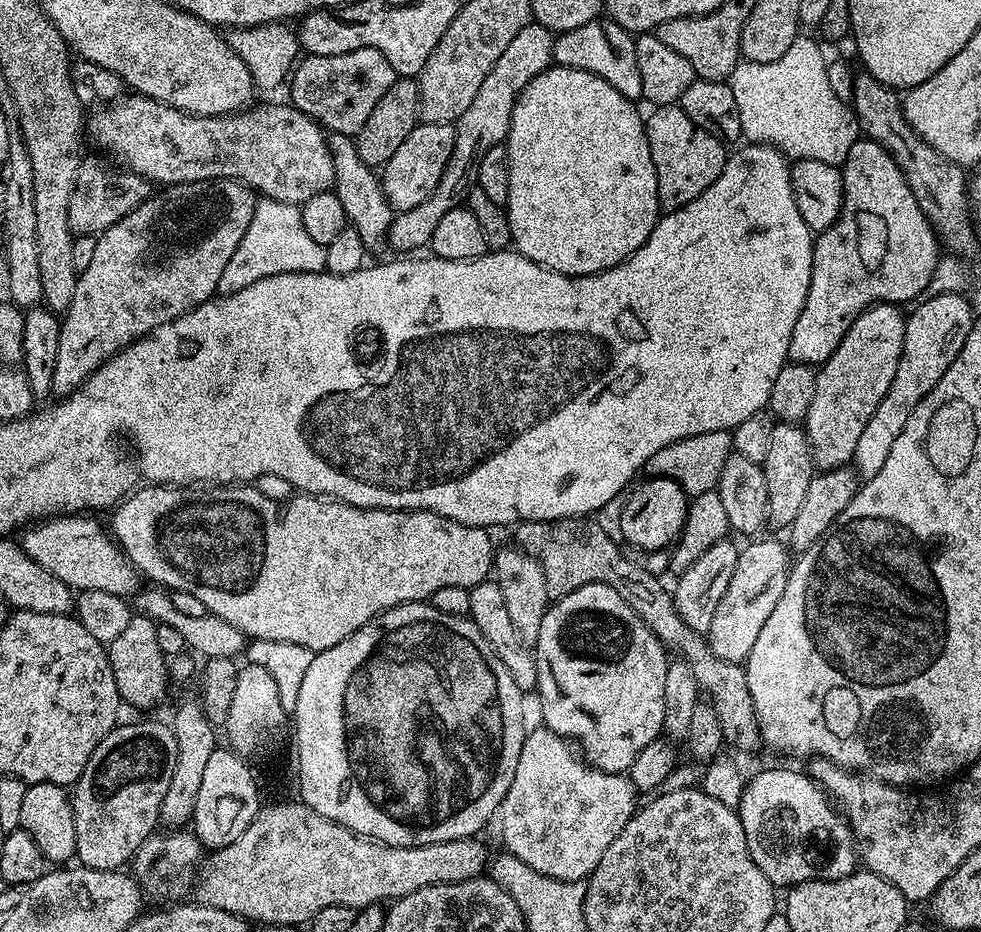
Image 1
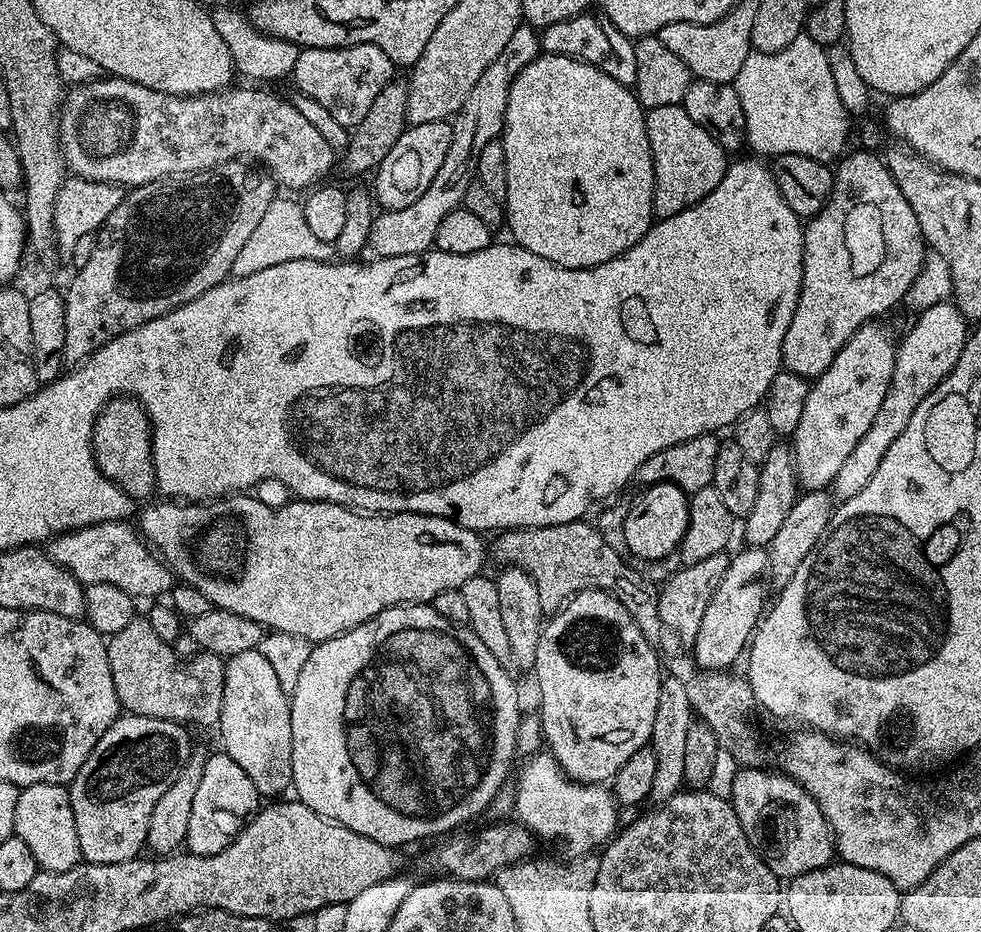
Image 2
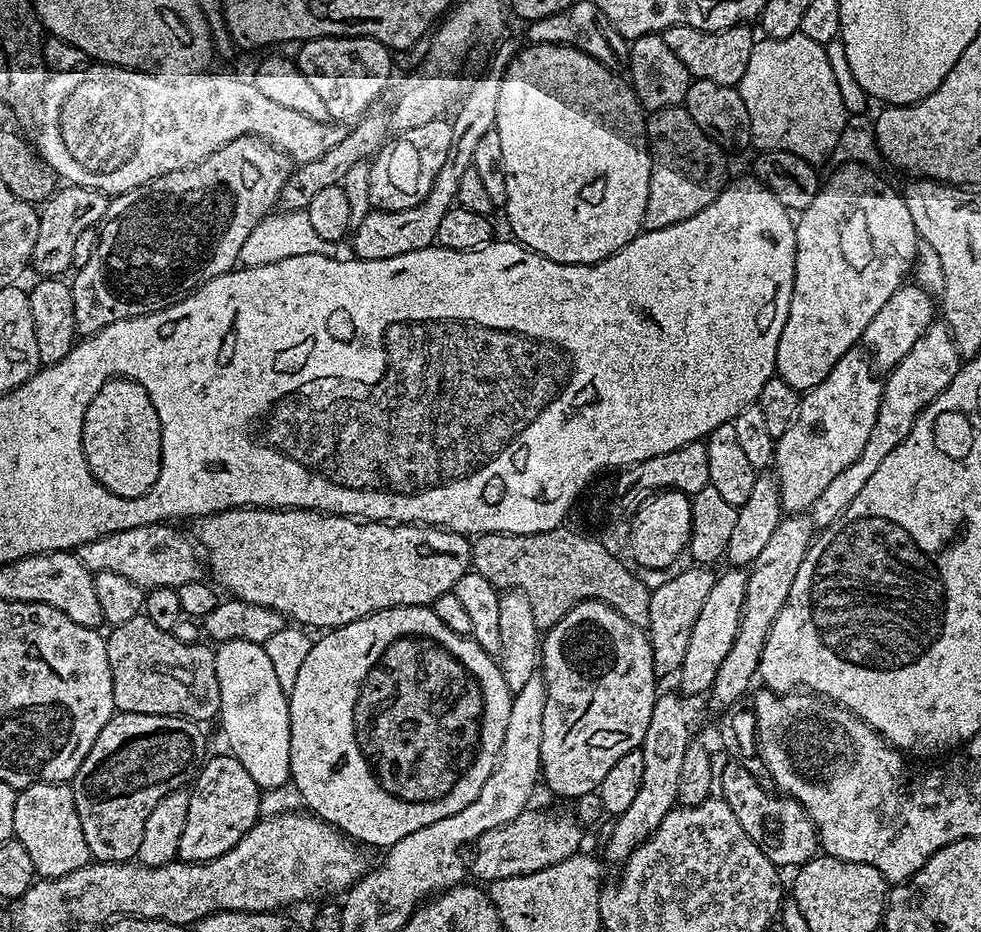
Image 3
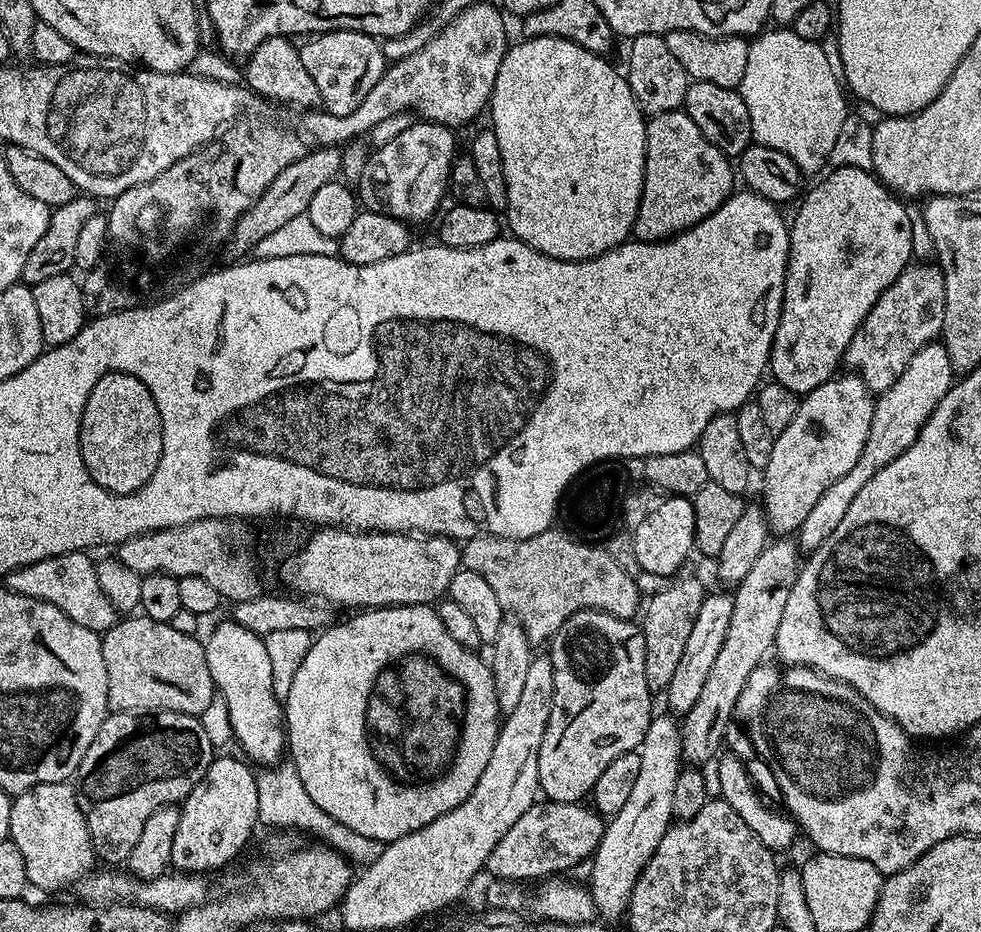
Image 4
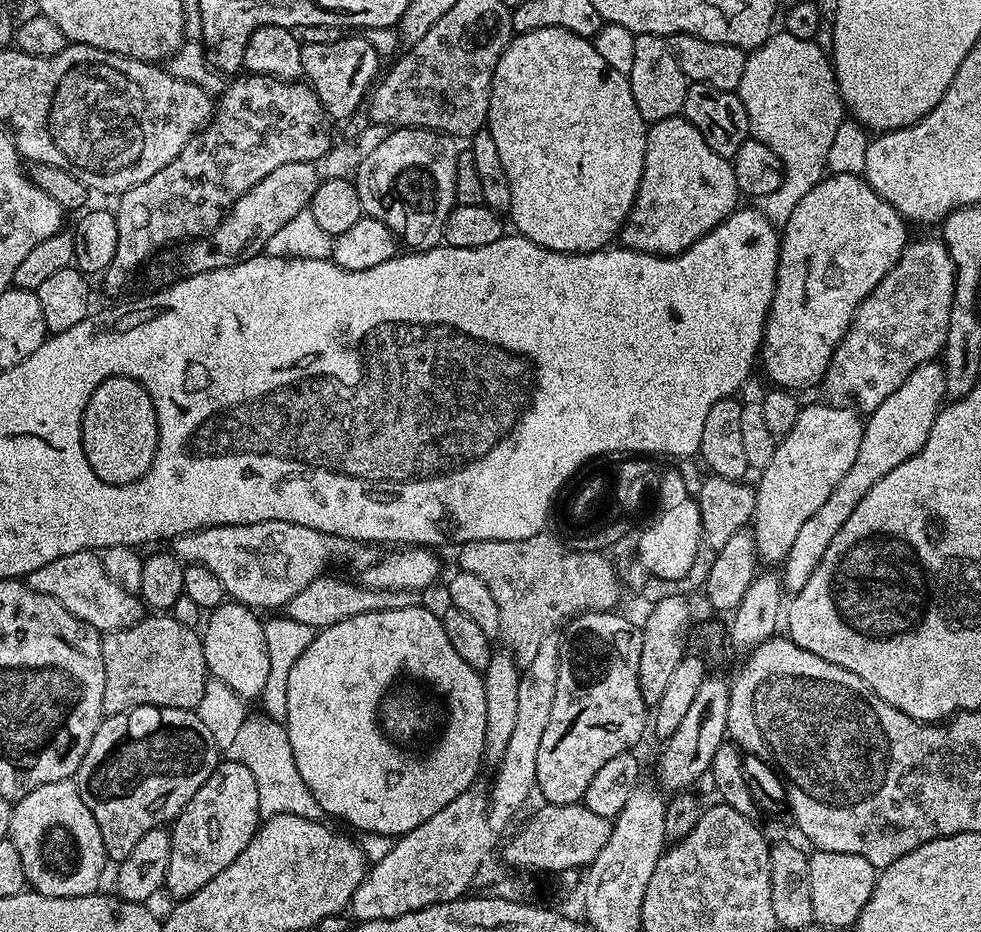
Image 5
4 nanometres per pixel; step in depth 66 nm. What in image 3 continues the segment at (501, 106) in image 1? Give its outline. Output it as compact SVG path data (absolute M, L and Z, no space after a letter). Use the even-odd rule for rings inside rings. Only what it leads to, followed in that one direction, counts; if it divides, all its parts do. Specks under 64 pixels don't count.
M504 38L495 45L496 53L492 56L492 69L485 76L480 77L472 84L472 89L464 96L456 117L451 117L452 145L450 154L446 154L446 162L442 170L438 170L438 178L430 190L430 194L416 208L407 208L397 212L382 212L372 210L366 214L362 224L354 228L351 233L352 240L351 255L357 260L381 260L382 258L398 258L398 254L410 254L414 250L430 248L436 244L438 226L442 218L456 204L458 194L458 180L466 170L472 168L474 149L478 141L487 132L493 131L496 126L496 115L498 114L498 93L502 91L502 78L508 68L508 63L516 57L518 44Z

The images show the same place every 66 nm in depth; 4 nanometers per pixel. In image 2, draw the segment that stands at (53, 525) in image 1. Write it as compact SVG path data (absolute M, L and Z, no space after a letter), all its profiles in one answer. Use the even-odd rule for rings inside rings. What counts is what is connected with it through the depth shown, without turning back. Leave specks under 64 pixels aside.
M111 520L63 532L50 541L46 554L58 562L58 566L70 570L70 574L74 574L74 578L85 586L106 582L106 586L118 586L118 590L126 590L126 594L140 602L163 597L160 596L163 592L164 595L171 593L174 587L172 569L153 551L143 535L130 525L128 522Z

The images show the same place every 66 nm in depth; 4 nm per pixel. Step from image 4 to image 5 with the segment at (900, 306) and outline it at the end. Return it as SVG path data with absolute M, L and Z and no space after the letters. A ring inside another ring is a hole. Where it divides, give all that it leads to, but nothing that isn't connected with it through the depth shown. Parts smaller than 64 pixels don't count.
M913 239L886 278L882 278L882 282L878 282L878 286L874 286L872 293L858 306L852 325L834 350L822 381L822 388L832 395L829 397L851 402L861 413L867 414L878 410L878 406L882 406L882 402L886 402L886 398L890 398L890 394L894 394L894 390L898 390L898 386L902 386L918 366L933 363L943 353L946 330L950 330L955 281L954 262L943 239Z

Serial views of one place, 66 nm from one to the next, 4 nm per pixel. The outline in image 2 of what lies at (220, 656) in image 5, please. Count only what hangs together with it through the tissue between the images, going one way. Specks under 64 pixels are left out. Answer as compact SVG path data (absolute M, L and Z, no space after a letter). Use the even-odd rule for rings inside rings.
M246 650L227 657L224 665L224 701L218 731L222 750L242 770L261 797L276 798L279 792L292 788L292 735L289 693L282 690L270 661L262 658L259 650Z

